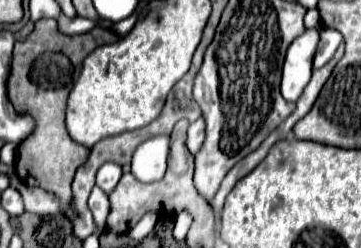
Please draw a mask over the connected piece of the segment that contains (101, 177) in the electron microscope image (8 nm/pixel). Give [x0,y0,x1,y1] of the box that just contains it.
[96,163,122,193]

